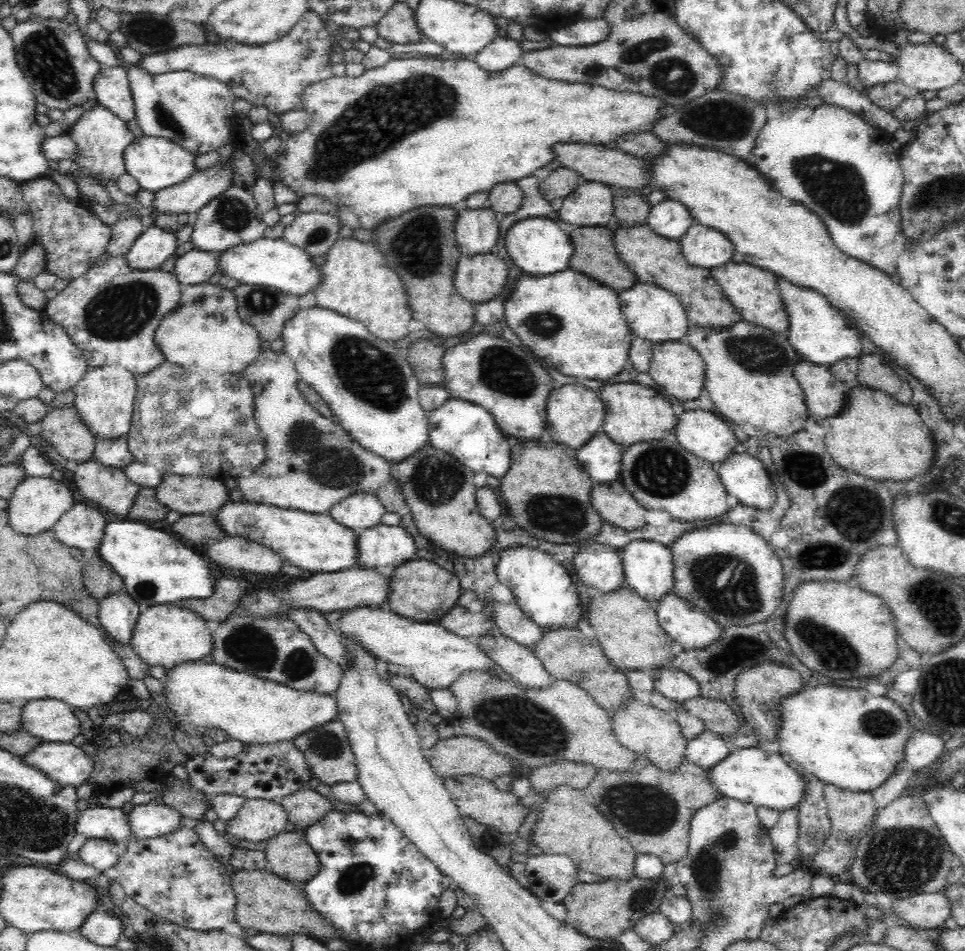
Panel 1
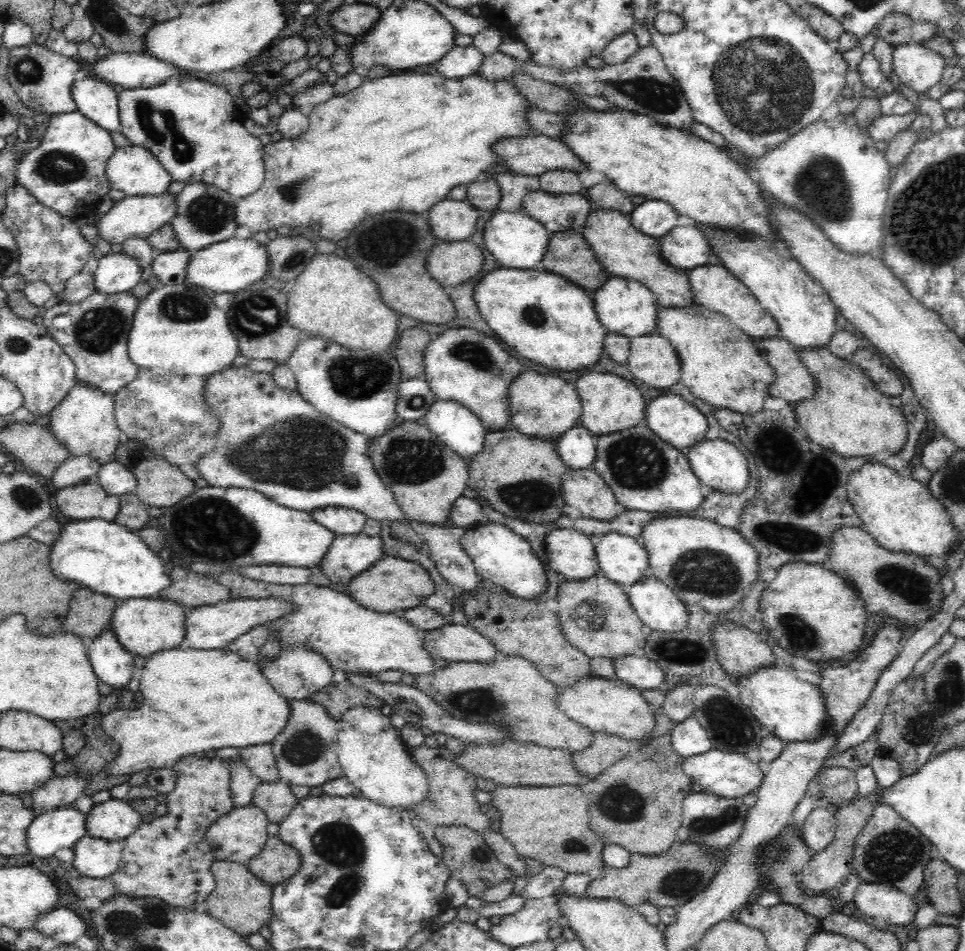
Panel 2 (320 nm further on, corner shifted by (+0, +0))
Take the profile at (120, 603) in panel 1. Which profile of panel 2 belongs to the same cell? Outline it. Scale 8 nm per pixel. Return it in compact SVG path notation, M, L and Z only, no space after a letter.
M110 628L100 632L87 645L88 660L96 678L112 690L126 688L134 675L138 675L134 655L120 644Z

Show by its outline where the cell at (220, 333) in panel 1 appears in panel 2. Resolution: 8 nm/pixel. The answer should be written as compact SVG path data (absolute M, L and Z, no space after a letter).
M184 283L162 285L140 300L127 350L128 357L138 368L208 378L232 366L232 360L239 355L239 342L231 332L227 314L214 304L212 295Z

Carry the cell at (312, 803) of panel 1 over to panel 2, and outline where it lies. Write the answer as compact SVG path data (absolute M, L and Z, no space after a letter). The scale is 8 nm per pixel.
M281 781L276 784L259 784L253 793L251 804L263 810L268 822L278 825L299 800L289 787Z

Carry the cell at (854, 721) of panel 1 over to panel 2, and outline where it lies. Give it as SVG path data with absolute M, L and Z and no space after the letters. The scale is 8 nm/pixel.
M771 665L765 668L754 668L747 676L731 678L738 687L738 700L752 712L753 718L771 734L788 742L798 740L815 740L827 728L824 696L820 689L808 681L796 677L794 669L789 666L782 669Z

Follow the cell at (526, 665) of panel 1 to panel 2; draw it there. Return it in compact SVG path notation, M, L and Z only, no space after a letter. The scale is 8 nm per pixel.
M442 624L434 630L423 632L423 648L432 658L443 658L448 662L492 662L498 656L494 645L470 625Z

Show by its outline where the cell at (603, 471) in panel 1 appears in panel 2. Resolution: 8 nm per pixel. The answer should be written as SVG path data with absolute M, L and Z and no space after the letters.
M580 424L568 428L556 440L551 440L556 452L562 462L569 468L580 470L580 468L592 467L596 457L597 440L592 432Z

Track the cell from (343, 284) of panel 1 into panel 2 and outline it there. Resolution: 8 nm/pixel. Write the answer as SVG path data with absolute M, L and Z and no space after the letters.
M315 253L286 289L287 322L305 336L324 337L350 350L389 351L399 316L381 300L371 277L346 257Z

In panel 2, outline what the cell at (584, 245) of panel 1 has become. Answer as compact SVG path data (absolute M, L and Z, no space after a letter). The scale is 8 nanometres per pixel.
M578 230L550 233L539 268L556 273L593 292L611 278Z

